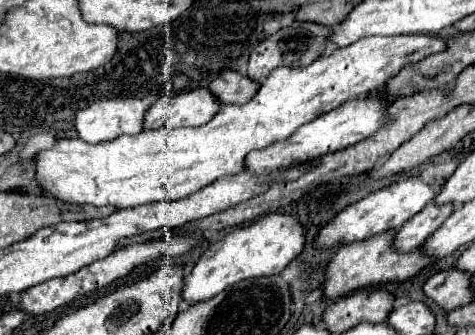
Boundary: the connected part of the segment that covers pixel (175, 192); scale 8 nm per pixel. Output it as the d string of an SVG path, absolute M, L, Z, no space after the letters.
M401 35L401 37L363 37L347 47L335 49L331 55L317 57L307 67L279 67L265 79L257 95L247 105L223 105L217 115L201 127L183 127L183 129L157 129L141 131L137 135L121 135L107 143L89 145L79 137L57 139L51 149L41 149L33 157L35 181L51 197L65 201L69 205L113 205L115 209L137 207L155 201L175 201L189 197L191 193L203 189L225 175L237 175L243 169L243 159L249 151L267 147L275 141L289 139L301 125L313 121L321 113L335 109L343 101L361 99L379 85L383 85L393 73L397 73L407 63L415 63L427 55L439 53L445 49L445 41L433 35Z

